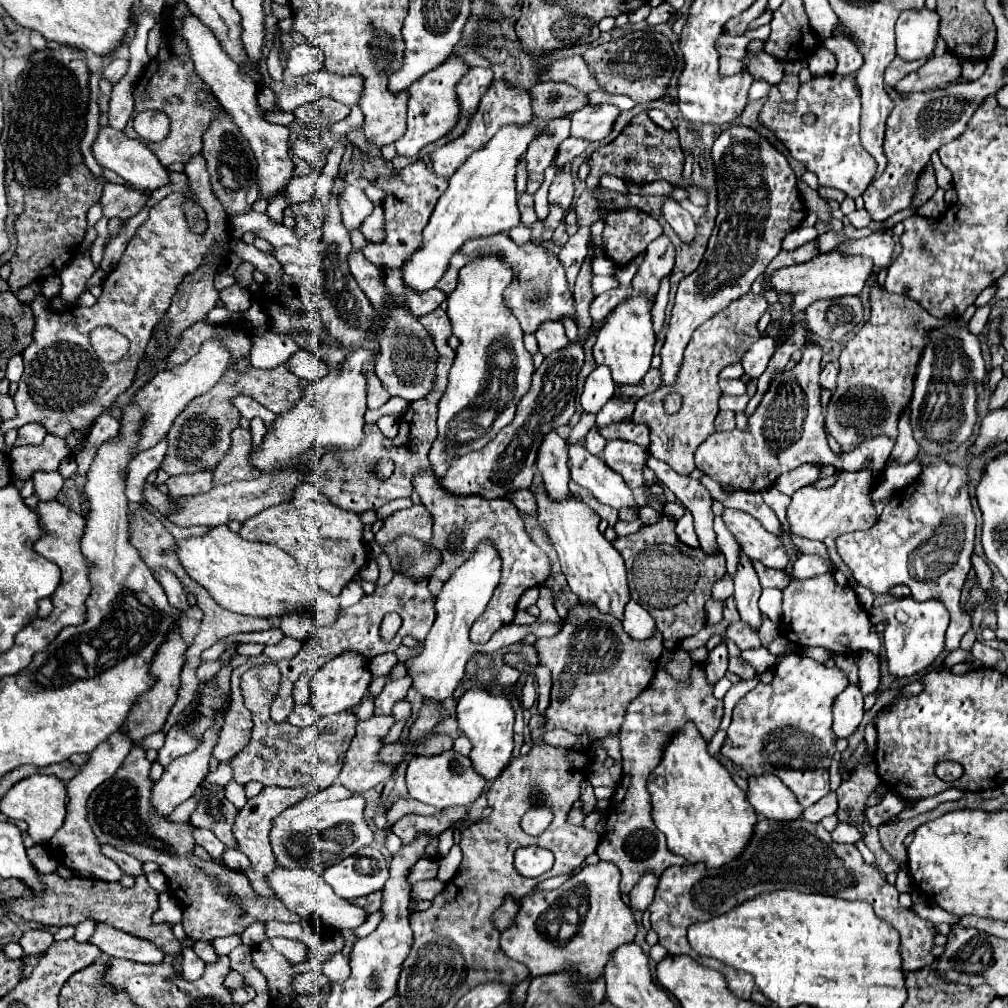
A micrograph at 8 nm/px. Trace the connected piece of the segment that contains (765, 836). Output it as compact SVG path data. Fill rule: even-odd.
M760 818L742 854L722 868L706 868L704 862L698 862L664 870L664 878L660 878L656 886L654 902L648 906L652 930L658 934L658 944L662 944L668 954L688 954L698 964L722 972L730 992L736 994L736 998L750 1000L754 990L752 976L740 970L728 970L728 966L720 966L720 962L696 954L686 940L686 928L694 922L726 914L740 902L754 898L760 892L772 892L780 888L816 892L842 900L870 902L876 916L892 924L900 934L900 956L904 972L916 972L934 962L930 948L934 946L936 932L932 924L898 904L898 890L890 886L874 866L868 866L862 860L856 844L834 844L830 832L824 830L822 824L814 824L804 818L788 822Z

